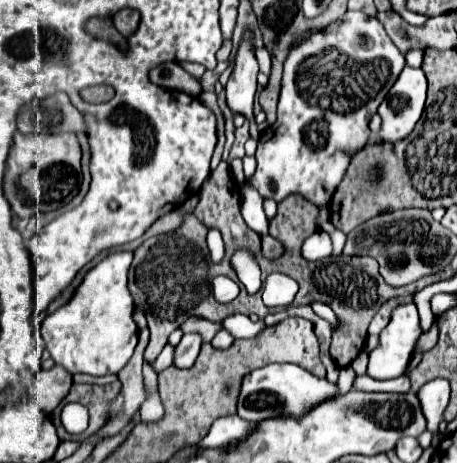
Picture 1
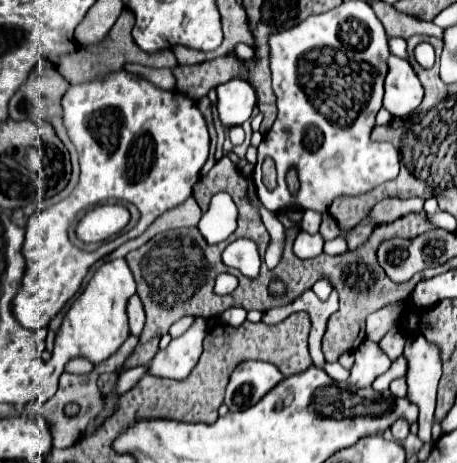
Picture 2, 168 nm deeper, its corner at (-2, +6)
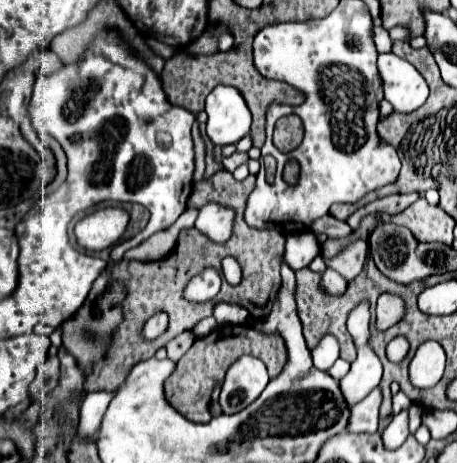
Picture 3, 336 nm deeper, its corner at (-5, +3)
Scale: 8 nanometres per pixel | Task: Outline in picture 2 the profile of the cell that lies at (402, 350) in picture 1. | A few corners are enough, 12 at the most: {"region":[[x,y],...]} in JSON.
{"region":[[361,344],[349,382],[371,386],[385,374],[391,358],[379,344]]}

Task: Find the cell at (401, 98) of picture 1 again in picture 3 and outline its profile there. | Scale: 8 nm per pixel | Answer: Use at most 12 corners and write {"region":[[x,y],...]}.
{"region":[[378,55],[386,99],[410,113],[428,99],[428,85],[412,63]]}

